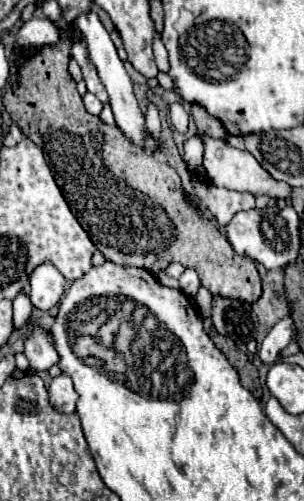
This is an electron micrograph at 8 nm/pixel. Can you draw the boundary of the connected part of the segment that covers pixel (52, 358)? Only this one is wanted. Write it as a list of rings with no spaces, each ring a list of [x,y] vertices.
[[[46,329],[32,331],[32,335],[26,339],[24,355],[30,361],[32,371],[48,371],[52,365],[58,363],[58,353]]]

